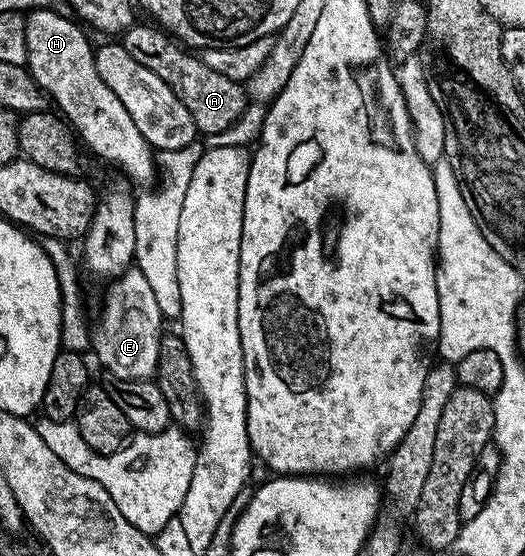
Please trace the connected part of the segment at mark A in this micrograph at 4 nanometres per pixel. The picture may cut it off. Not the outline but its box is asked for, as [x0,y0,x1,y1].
[121,22,249,136]

